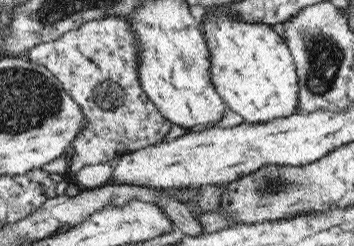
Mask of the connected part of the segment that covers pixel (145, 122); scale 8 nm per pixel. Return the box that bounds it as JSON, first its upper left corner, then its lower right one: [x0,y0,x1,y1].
[25,17,172,175]

